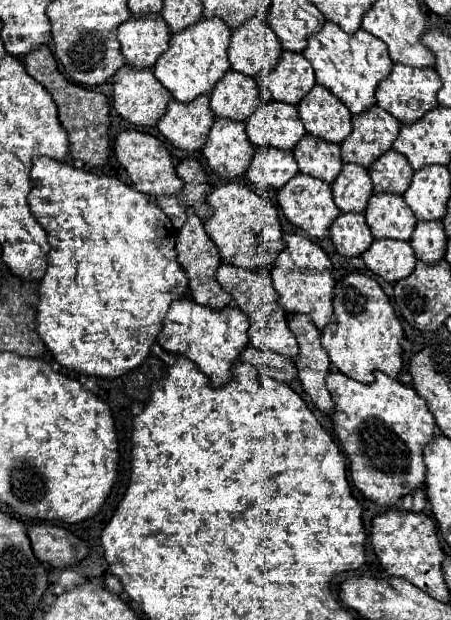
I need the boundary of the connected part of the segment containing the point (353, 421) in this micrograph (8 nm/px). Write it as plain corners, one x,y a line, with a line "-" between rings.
329,371
327,389
335,403
333,431
349,459
351,479
355,487
381,507
391,507
399,497
423,487
425,463
423,445
435,435
435,419
415,389
397,379
375,371
373,383
359,383
341,371

